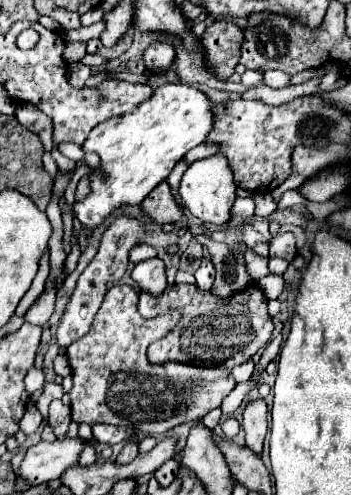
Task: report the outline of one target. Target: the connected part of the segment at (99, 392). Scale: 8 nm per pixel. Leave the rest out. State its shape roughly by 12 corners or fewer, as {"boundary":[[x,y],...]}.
{"boundary":[[107,290],[67,348],[75,422],[165,434],[219,408],[223,368],[155,368],[181,316]]}

